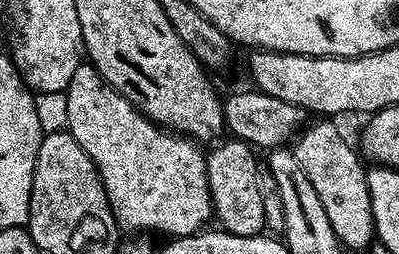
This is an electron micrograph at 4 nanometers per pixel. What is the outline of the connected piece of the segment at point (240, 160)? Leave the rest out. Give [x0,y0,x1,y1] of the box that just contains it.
[206,139,265,237]

